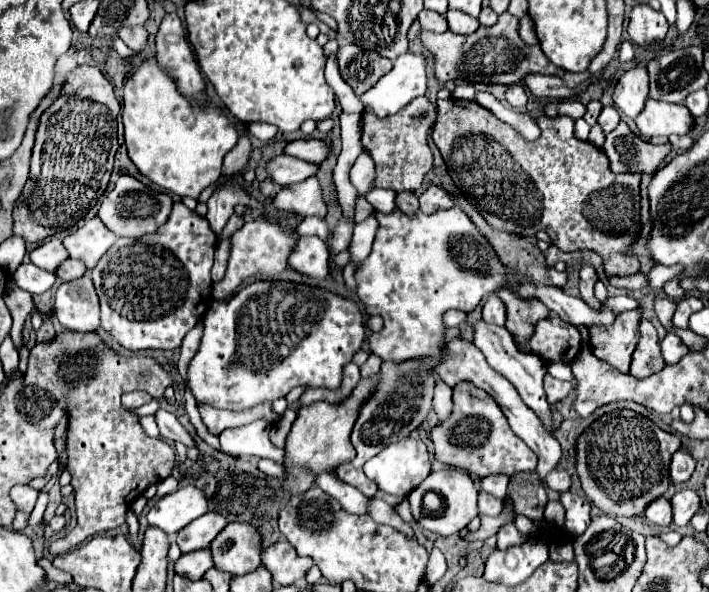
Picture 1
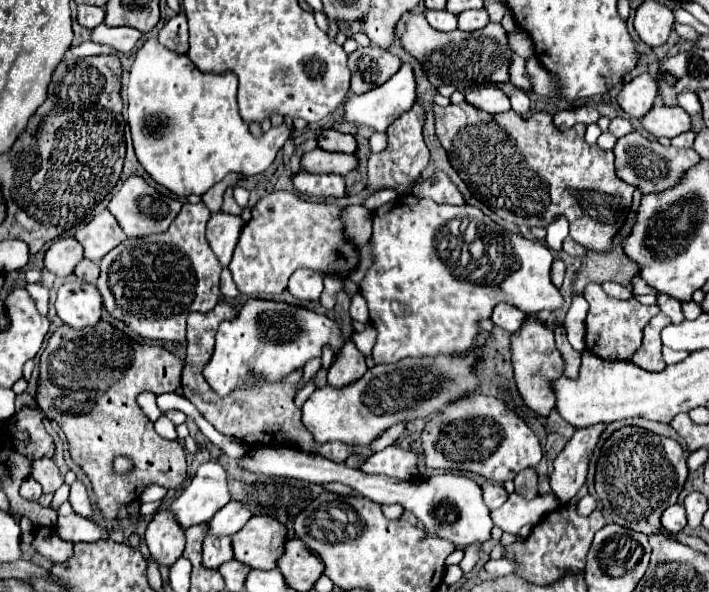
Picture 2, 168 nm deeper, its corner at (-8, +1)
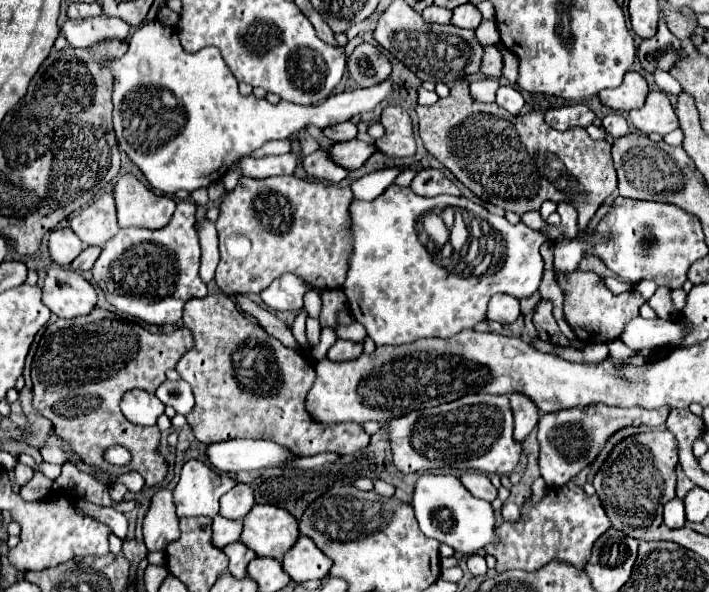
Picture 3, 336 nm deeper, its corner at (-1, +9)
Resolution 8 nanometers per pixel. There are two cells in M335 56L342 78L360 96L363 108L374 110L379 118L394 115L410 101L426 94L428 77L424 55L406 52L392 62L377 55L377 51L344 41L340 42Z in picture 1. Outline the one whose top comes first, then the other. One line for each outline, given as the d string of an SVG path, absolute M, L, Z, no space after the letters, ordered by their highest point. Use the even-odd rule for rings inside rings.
M348 41L340 42L335 56L342 78L358 96L374 87L393 66L391 59L377 55L377 51Z
M406 52L393 61L391 71L363 93L364 109L374 110L379 118L394 115L410 101L426 94L426 57Z

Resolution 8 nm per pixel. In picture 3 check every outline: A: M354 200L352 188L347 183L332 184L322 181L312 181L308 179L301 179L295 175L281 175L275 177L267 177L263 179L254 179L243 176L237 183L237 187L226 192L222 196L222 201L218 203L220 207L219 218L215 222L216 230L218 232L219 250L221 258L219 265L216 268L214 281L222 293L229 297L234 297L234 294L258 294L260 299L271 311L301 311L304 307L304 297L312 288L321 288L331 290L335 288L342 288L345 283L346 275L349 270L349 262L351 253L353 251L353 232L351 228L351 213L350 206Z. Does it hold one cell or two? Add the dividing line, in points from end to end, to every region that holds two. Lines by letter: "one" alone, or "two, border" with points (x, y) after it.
A: two, border (312, 287), (296, 273), (285, 272), (259, 294)

